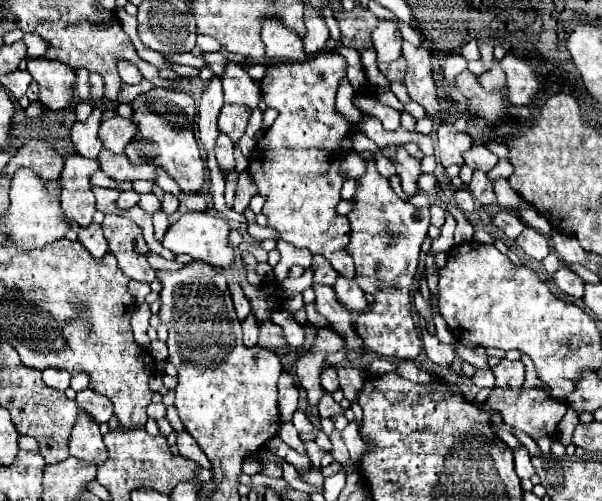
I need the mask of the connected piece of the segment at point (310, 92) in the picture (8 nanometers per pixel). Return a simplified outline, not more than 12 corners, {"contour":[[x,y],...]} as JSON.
{"contour":[[336,51],[272,63],[248,173],[278,239],[354,279]]}

